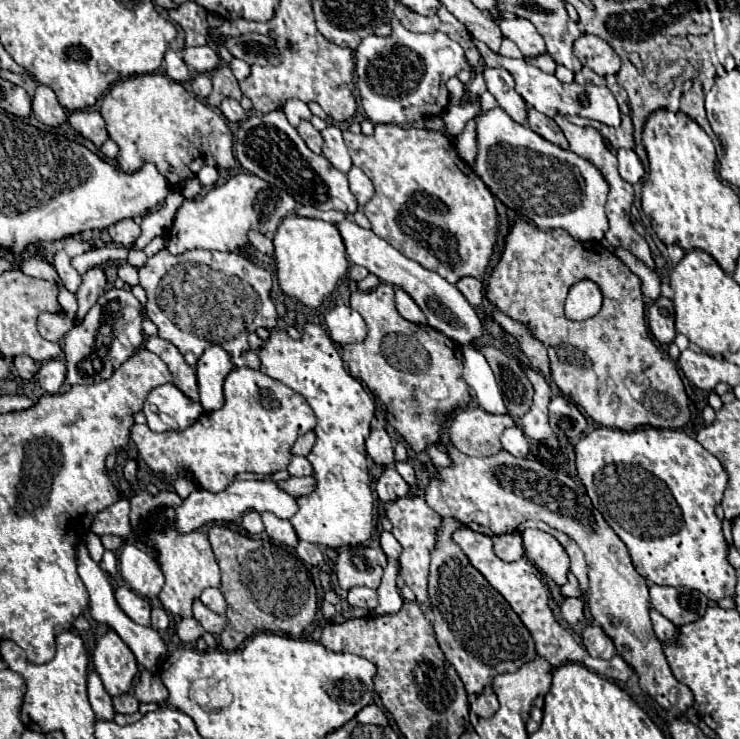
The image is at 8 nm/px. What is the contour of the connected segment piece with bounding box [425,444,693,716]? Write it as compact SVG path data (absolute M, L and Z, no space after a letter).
M449 444L447 454L451 466L435 466L435 474L429 474L429 484L425 490L427 504L439 516L455 518L473 532L477 524L477 530L489 536L515 532L525 520L543 520L551 528L575 540L589 566L587 602L591 616L615 642L619 656L633 666L643 692L647 692L663 710L683 716L685 710L693 706L693 694L685 684L673 678L661 642L653 632L649 618L649 588L645 578L633 568L627 546L593 508L583 484L575 482L567 474L545 468L541 462L509 456L505 450L487 458L475 458L465 456L453 444Z

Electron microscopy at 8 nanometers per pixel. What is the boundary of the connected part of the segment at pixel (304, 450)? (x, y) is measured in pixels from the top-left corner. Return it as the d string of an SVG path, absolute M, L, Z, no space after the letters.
M307 432L305 436L301 436L301 438L295 442L295 446L293 446L293 454L299 454L299 456L307 456L307 454L311 452L311 448L313 448L315 440L317 440L315 432Z

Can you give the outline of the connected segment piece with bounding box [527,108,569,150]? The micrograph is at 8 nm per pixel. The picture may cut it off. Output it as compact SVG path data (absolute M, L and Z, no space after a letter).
M531 108L529 116L527 116L527 122L529 122L529 128L533 132L537 132L541 138L545 138L545 140L549 140L549 142L553 142L553 144L557 144L557 146L561 146L565 150L569 148L567 138L563 136L561 128L555 124L553 118L547 118L545 114L541 114L541 112L537 112L537 110Z

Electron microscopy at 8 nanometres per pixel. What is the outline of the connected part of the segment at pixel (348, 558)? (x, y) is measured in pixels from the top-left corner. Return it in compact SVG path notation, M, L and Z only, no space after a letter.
M353 546L341 552L335 562L339 586L343 590L351 590L355 586L379 588L385 562L387 558L379 546Z

